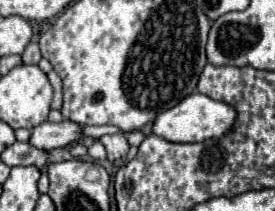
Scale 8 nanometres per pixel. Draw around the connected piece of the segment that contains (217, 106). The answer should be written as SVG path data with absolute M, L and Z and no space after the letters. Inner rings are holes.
M192 93L186 99L182 99L176 107L162 111L154 123L152 123L152 133L170 141L170 143L200 143L206 139L214 139L214 137L222 137L226 131L232 129L236 119L236 111L222 103L222 101L214 101L202 93Z

